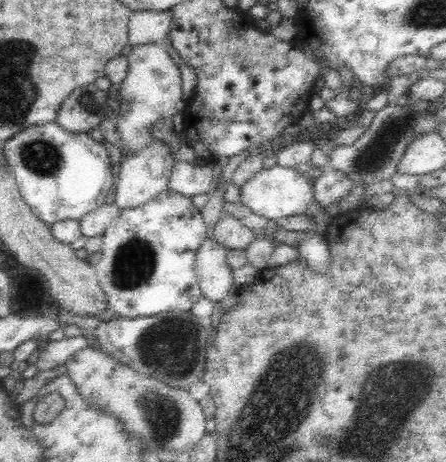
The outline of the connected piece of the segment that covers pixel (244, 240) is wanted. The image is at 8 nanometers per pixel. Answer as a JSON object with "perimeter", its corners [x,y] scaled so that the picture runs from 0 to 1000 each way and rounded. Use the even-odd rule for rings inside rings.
{"perimeter":[[[502,461],[478,494],[480,517],[489,528],[513,539],[549,541],[572,519],[570,506],[531,472]]]}

